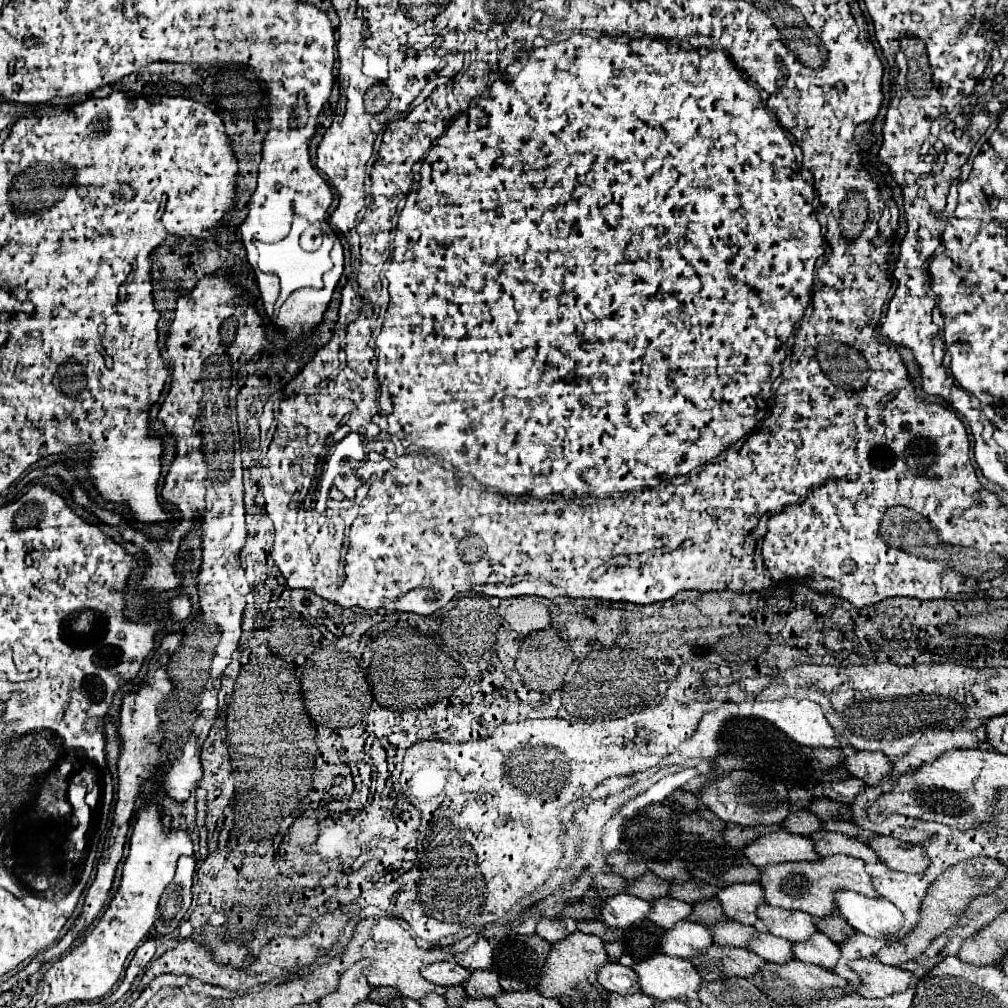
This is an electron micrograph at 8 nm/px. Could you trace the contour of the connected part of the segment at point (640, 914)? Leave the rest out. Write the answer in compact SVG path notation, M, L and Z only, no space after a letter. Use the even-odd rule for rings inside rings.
M618 892L614 896L608 896L600 906L602 922L612 928L628 928L630 924L638 924L646 918L648 912L650 904L628 892Z

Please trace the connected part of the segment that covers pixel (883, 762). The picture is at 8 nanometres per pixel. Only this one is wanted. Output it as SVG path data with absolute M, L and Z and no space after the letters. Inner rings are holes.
M854 752L842 760L846 770L868 786L876 786L890 772L888 758L880 752Z

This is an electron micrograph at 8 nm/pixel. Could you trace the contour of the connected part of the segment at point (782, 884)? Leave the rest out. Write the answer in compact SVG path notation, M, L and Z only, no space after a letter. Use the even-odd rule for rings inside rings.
M824 856L816 862L784 862L784 864L768 864L760 868L758 884L764 890L766 902L772 906L780 906L786 910L804 910L812 916L828 916L836 910L834 892L840 890L856 890L860 894L878 896L872 888L870 876L864 872L864 862L852 856Z

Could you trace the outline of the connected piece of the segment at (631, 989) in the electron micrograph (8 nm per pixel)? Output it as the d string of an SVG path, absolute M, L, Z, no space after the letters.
M608 962L596 972L596 980L610 992L616 994L636 994L640 992L638 976L632 968L618 962Z

